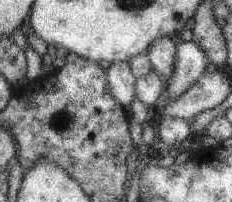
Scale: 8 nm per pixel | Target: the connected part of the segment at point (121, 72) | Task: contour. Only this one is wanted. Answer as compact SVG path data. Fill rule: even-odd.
M125 61L112 62L106 69L106 83L109 87L109 94L122 106L131 104L133 98L135 98L135 81L130 66Z

